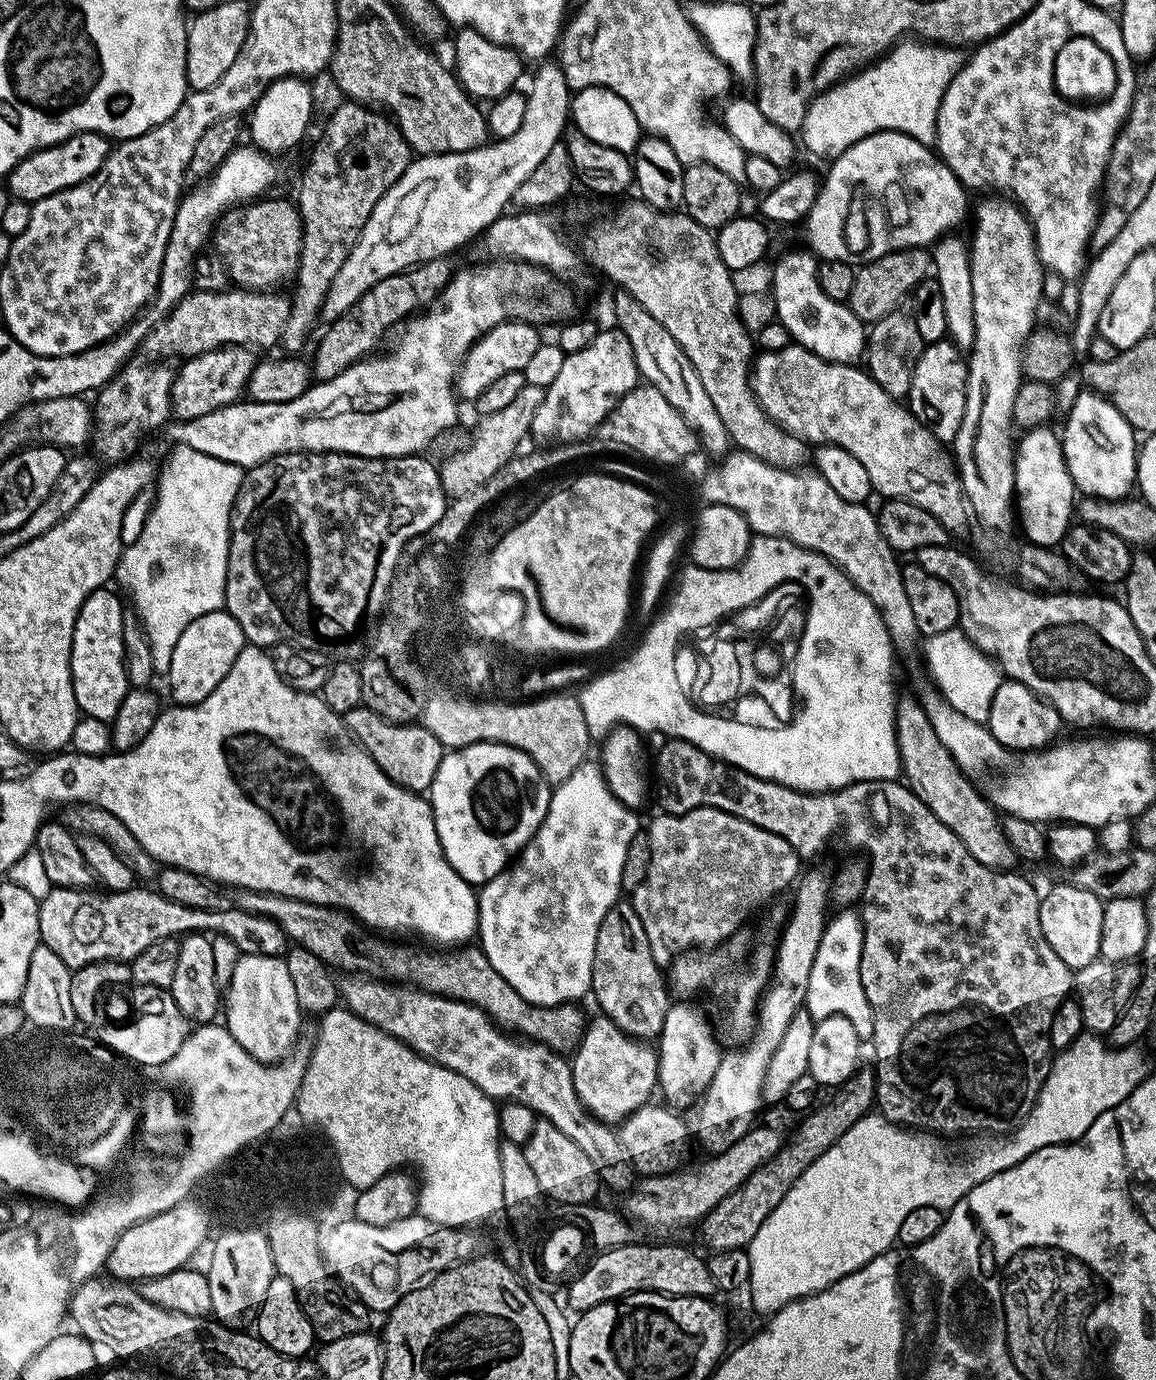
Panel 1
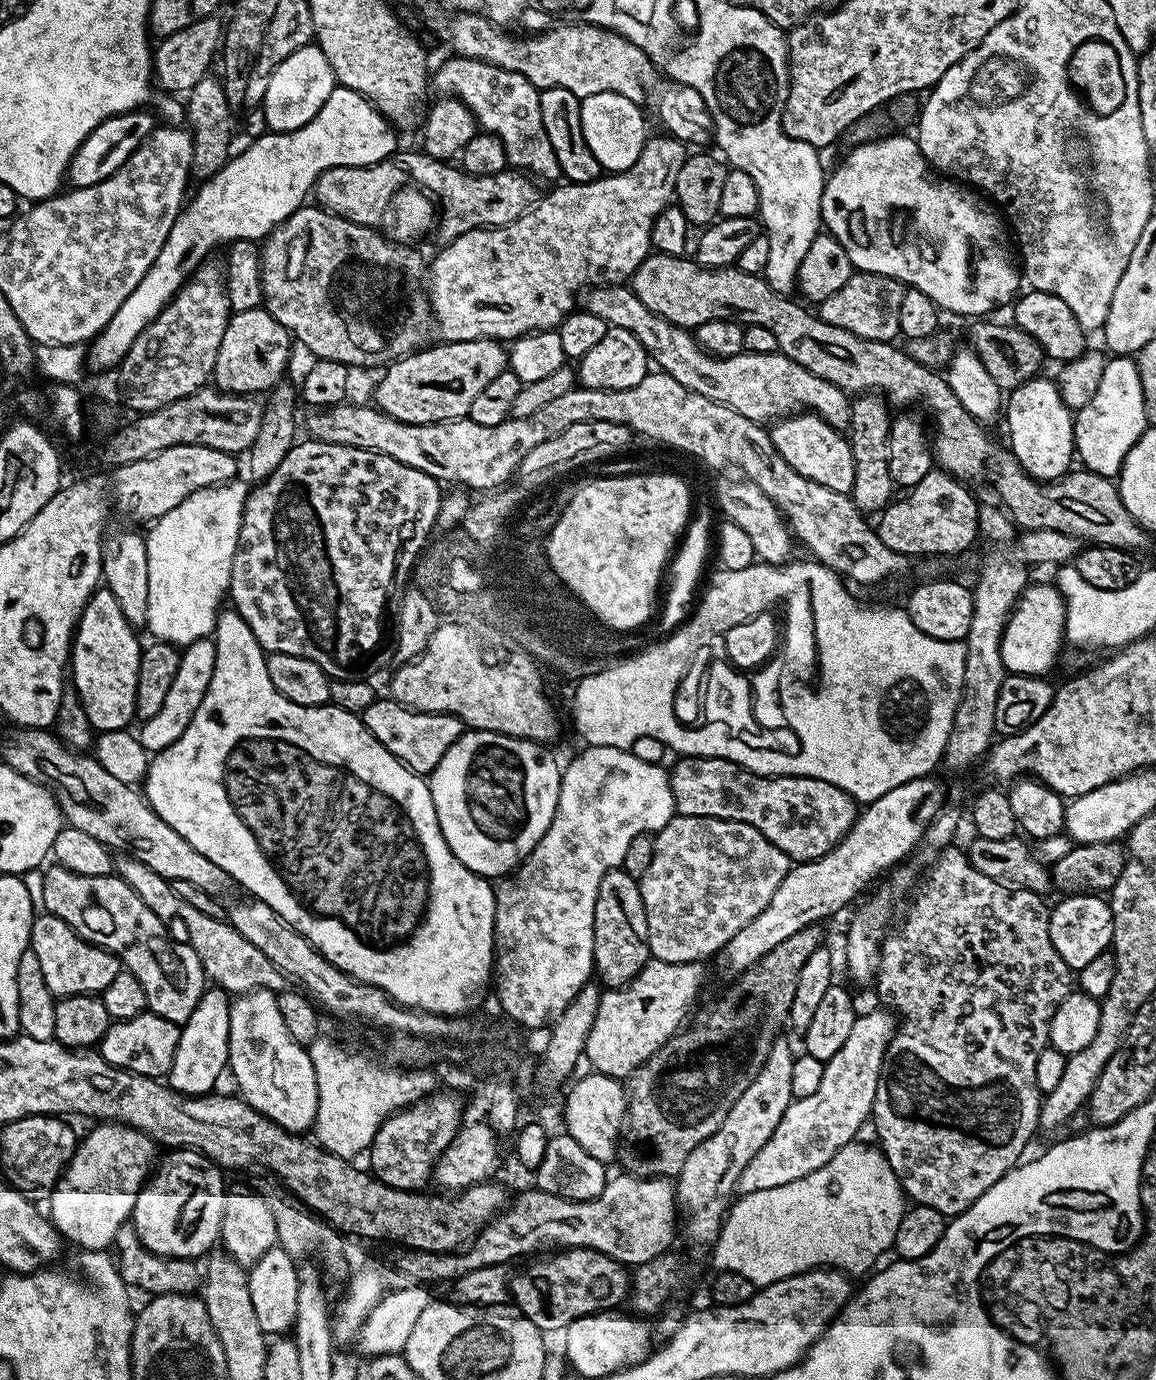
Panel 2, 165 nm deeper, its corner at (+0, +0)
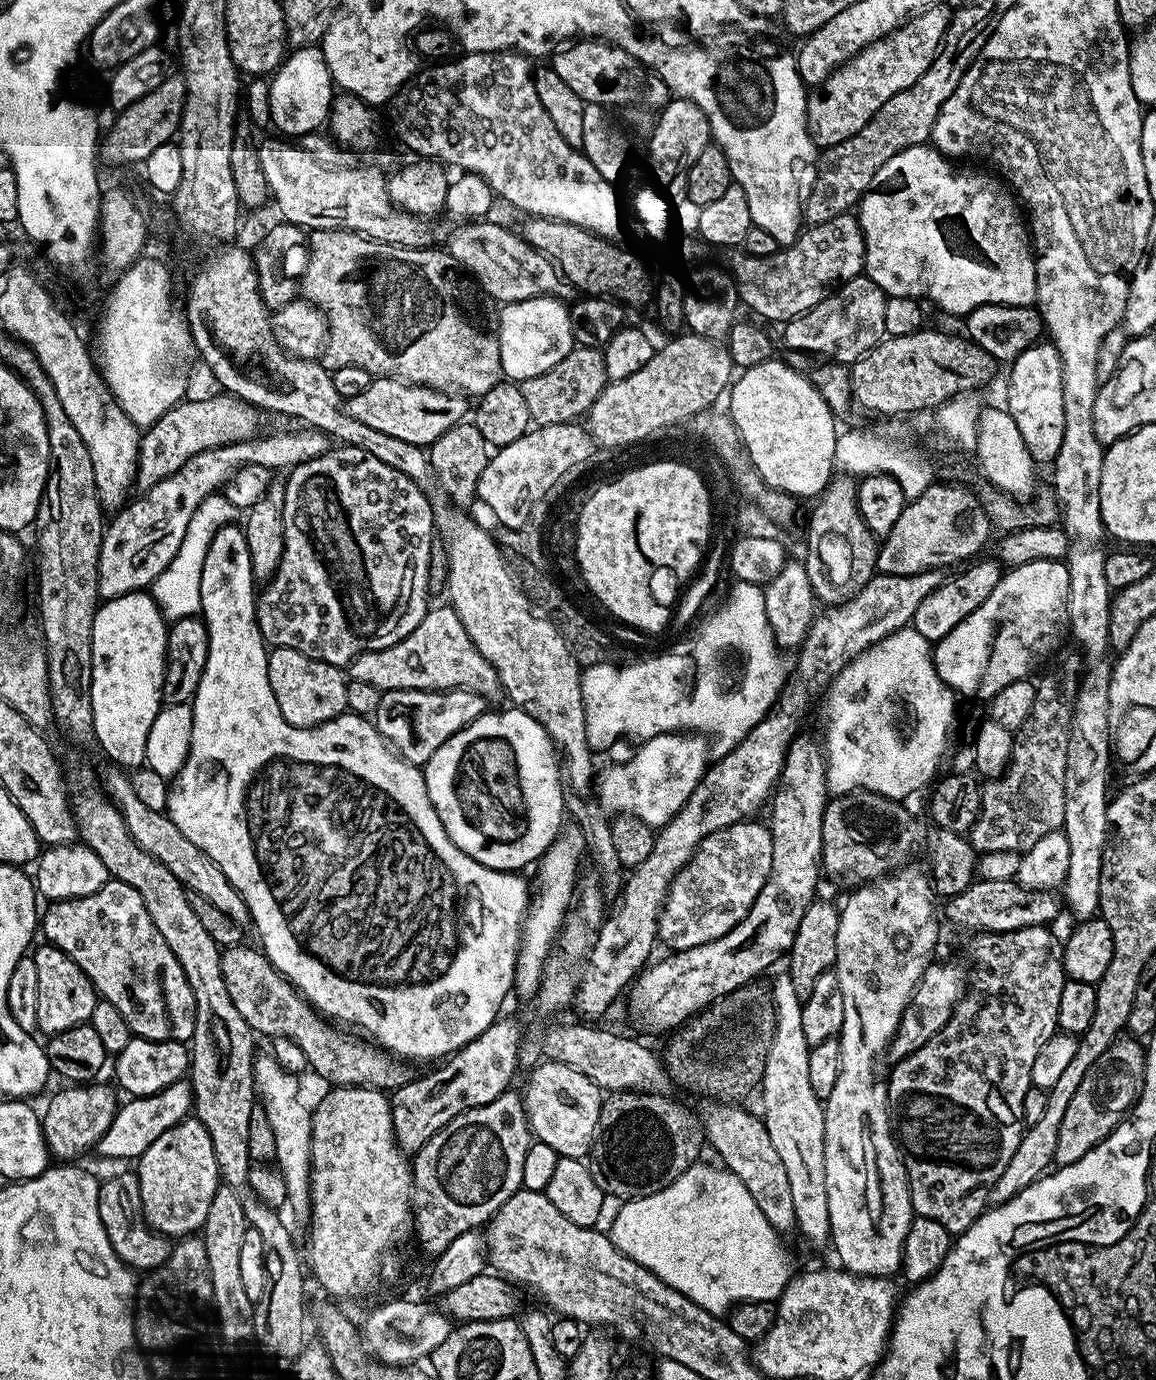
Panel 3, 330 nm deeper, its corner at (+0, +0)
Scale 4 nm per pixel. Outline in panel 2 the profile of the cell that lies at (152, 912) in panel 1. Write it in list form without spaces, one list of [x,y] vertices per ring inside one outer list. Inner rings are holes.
[[[40,914],[33,919],[30,951],[38,954],[42,978],[46,978],[46,986],[50,986],[52,995],[56,998],[103,994],[106,986],[110,986],[110,982],[114,982],[122,970],[119,956],[86,942],[57,916]]]

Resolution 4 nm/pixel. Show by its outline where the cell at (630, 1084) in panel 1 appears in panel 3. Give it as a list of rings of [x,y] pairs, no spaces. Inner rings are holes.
[[[801,734],[788,748],[788,759],[784,762],[782,773],[784,781],[775,789],[770,800],[770,809],[772,808],[770,831],[774,846],[774,854],[770,858],[770,874],[754,906],[750,906],[746,918],[742,918],[738,926],[722,934],[722,938],[714,938],[714,942],[706,942],[702,946],[673,951],[665,960],[657,959],[645,967],[626,992],[628,1012],[638,1027],[645,1028],[648,1032],[664,1032],[667,1028],[677,1029],[716,1000],[739,988],[748,987],[752,981],[759,981],[771,964],[776,964],[779,960],[781,963],[791,952],[794,946],[794,934],[798,934],[798,926],[802,922],[802,914],[806,914],[812,901],[817,899],[816,887],[820,884],[820,876],[822,877],[824,811],[828,806],[830,793],[826,752],[821,741],[816,740],[811,740],[807,734]]]

